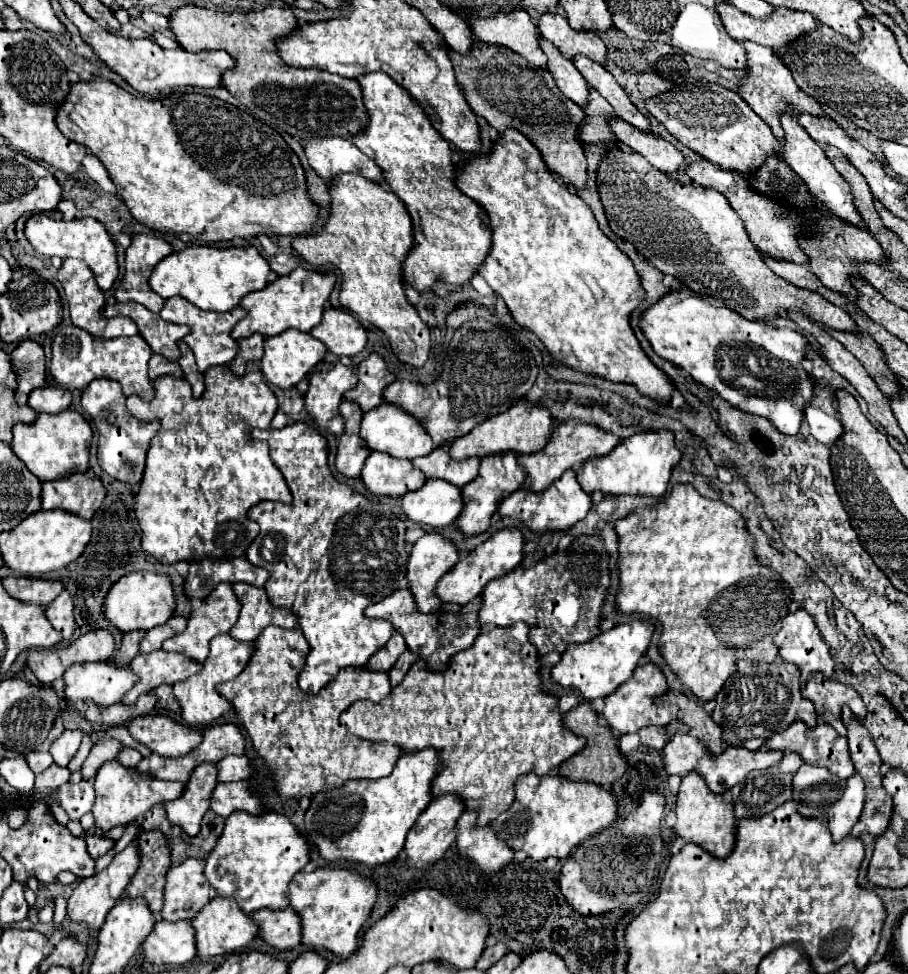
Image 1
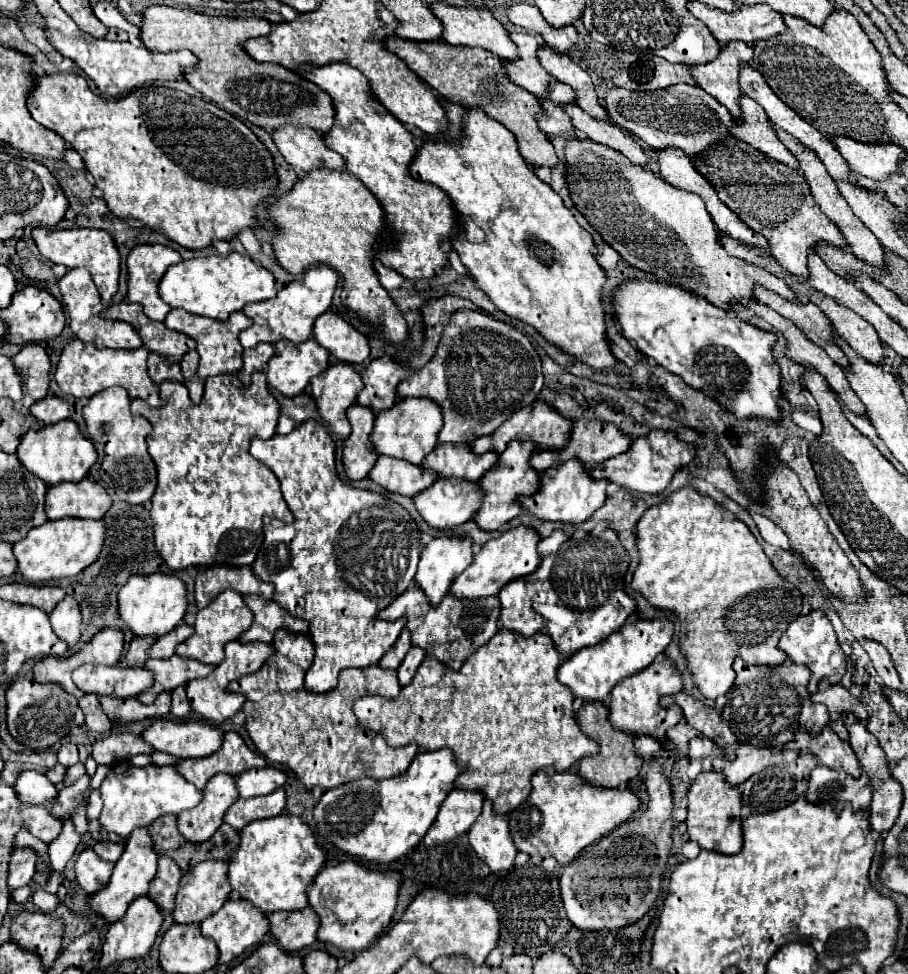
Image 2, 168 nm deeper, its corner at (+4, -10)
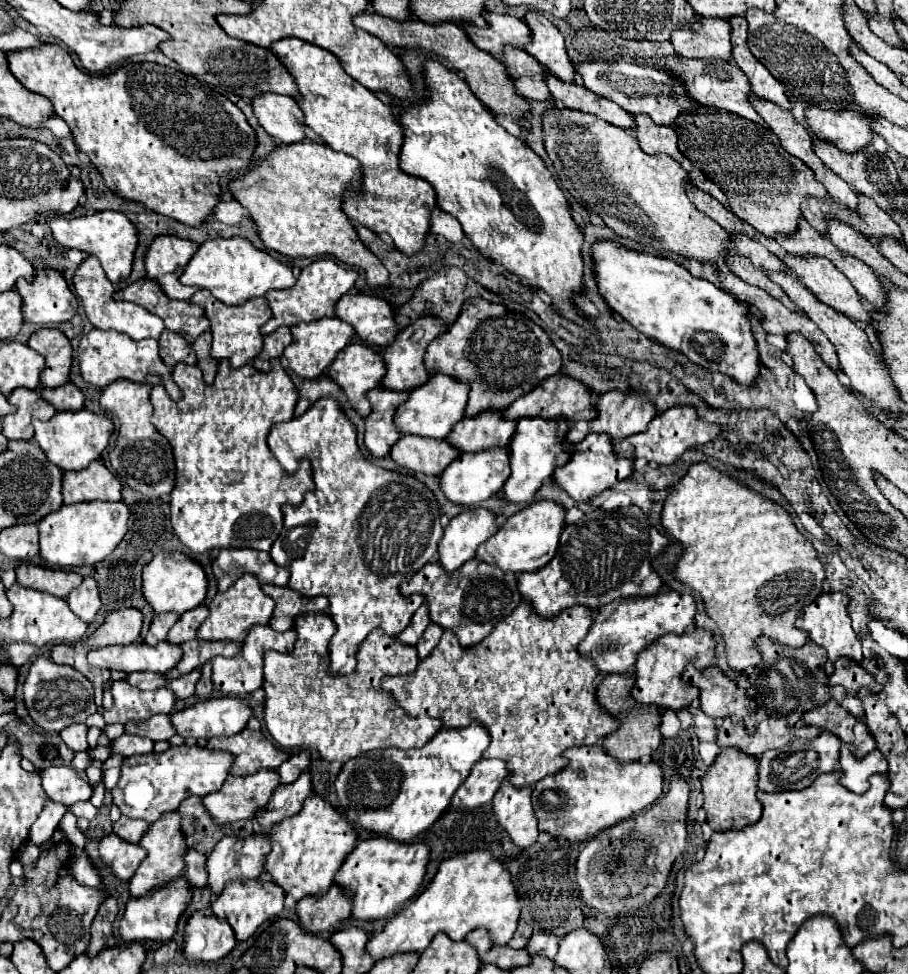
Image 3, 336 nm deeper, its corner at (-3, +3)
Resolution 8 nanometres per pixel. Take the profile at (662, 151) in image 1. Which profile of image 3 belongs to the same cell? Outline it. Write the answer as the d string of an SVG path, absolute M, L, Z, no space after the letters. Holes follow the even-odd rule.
M551 75L551 77L547 77L547 87L551 89L551 95L557 101L563 101L565 107L569 107L569 109L595 115L611 125L619 125L621 129L631 129L631 131L637 129L633 117L627 111L623 111L613 101L607 101L607 99L587 91L583 85L567 85L567 83L559 81L555 75Z

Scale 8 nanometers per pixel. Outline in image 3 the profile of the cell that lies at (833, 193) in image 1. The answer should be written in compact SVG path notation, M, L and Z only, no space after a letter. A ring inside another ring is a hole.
M665 57L661 61L657 61L657 65L661 69L667 69L671 73L679 73L679 77L683 77L683 81L687 81L687 93L691 93L691 97L695 101L699 101L701 105L707 107L715 107L715 109L723 109L729 113L735 113L743 119L749 119L757 125L765 125L763 117L759 117L759 113L755 111L755 107L749 101L751 95L751 83L747 81L747 75L735 65L727 65L725 61L687 61L683 57Z

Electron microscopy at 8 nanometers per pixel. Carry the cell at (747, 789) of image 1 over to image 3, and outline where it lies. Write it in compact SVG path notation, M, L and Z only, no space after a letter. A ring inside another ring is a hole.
M823 731L815 741L801 741L797 745L787 745L783 749L767 751L759 757L759 783L757 783L757 787L767 793L805 789L815 781L817 775L837 769L839 749L841 749L841 741L833 733Z

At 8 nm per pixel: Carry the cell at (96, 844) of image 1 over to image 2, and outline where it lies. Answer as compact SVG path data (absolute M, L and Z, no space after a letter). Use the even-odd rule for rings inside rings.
M104 840L104 842L96 842L94 846L94 852L104 858L104 860L110 860L110 862L116 862L120 858L120 842L110 842L110 840Z

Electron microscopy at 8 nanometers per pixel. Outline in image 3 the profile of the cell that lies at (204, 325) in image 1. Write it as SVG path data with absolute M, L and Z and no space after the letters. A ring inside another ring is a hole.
M201 289L189 299L189 303L199 305L211 323L211 333L213 333L211 357L213 359L229 359L231 365L241 367L241 365L251 363L253 357L259 355L259 351L263 349L263 335L259 333L259 327L269 319L269 309L267 309L265 297L255 297L243 305L227 307L221 301L215 301L215 297L211 297L211 293Z

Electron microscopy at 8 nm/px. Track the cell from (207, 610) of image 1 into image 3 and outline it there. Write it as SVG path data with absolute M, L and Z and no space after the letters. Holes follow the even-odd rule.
M251 573L243 575L225 593L217 593L211 599L211 603L209 603L209 617L197 629L197 639L243 643L243 637L247 635L249 627L253 627L253 625L267 625L269 623L273 607L275 607L275 603L271 601L271 597L267 597L261 591L259 581L255 577L251 577Z

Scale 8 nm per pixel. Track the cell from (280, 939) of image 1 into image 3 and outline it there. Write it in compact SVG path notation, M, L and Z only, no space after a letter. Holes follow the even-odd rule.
M331 885L325 895L311 895L297 901L295 911L299 925L307 933L315 935L349 919L351 901L343 891L337 889L337 885Z

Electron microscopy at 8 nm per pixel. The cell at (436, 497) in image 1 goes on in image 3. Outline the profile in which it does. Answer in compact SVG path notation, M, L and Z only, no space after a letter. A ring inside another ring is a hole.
M493 449L493 451L483 451L483 453L461 453L443 473L441 473L441 491L443 495L457 505L477 505L491 495L495 495L501 487L503 481L509 477L511 469L507 465L507 449Z

